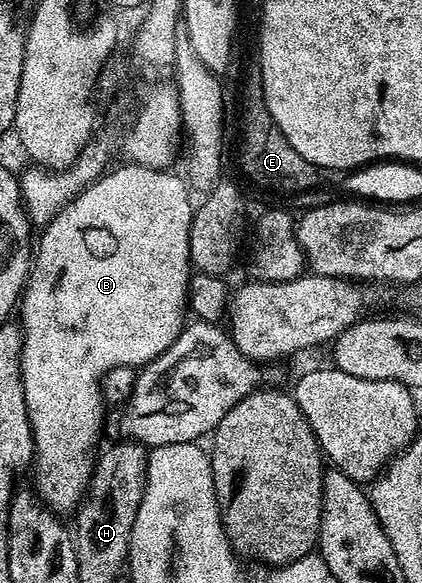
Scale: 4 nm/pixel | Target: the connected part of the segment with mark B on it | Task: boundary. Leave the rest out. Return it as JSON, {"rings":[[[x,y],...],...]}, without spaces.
{"rings":[[[130,161],[122,164],[124,167],[112,166],[110,170],[99,176],[94,183],[90,183],[88,187],[83,188],[79,192],[79,196],[76,197],[72,203],[65,205],[65,209],[61,209],[61,213],[57,213],[57,217],[51,219],[50,223],[46,224],[42,228],[43,236],[38,236],[37,250],[33,255],[33,266],[31,268],[31,274],[27,280],[27,286],[21,296],[21,302],[17,307],[17,319],[23,328],[23,348],[21,349],[21,373],[23,374],[23,388],[25,389],[25,405],[27,406],[27,412],[31,418],[31,432],[35,438],[35,450],[37,452],[37,467],[39,463],[39,472],[35,475],[34,486],[37,488],[37,494],[39,499],[43,501],[55,513],[62,513],[61,511],[68,511],[68,513],[74,512],[76,508],[82,504],[88,488],[91,486],[91,473],[93,470],[93,464],[97,458],[97,451],[94,451],[94,447],[99,443],[99,430],[103,427],[103,407],[105,408],[105,400],[103,398],[103,385],[102,379],[105,377],[105,373],[109,373],[109,369],[114,367],[133,367],[136,369],[142,368],[144,365],[153,362],[161,353],[165,353],[165,349],[169,349],[169,345],[173,345],[173,341],[177,341],[177,337],[181,334],[185,326],[185,318],[188,314],[189,308],[187,305],[187,289],[191,286],[191,276],[193,274],[193,266],[190,257],[190,227],[193,214],[193,204],[191,205],[191,197],[193,197],[193,191],[191,187],[185,182],[182,174],[174,175],[174,170],[160,169],[158,167],[146,167],[140,163],[133,163]]]}

